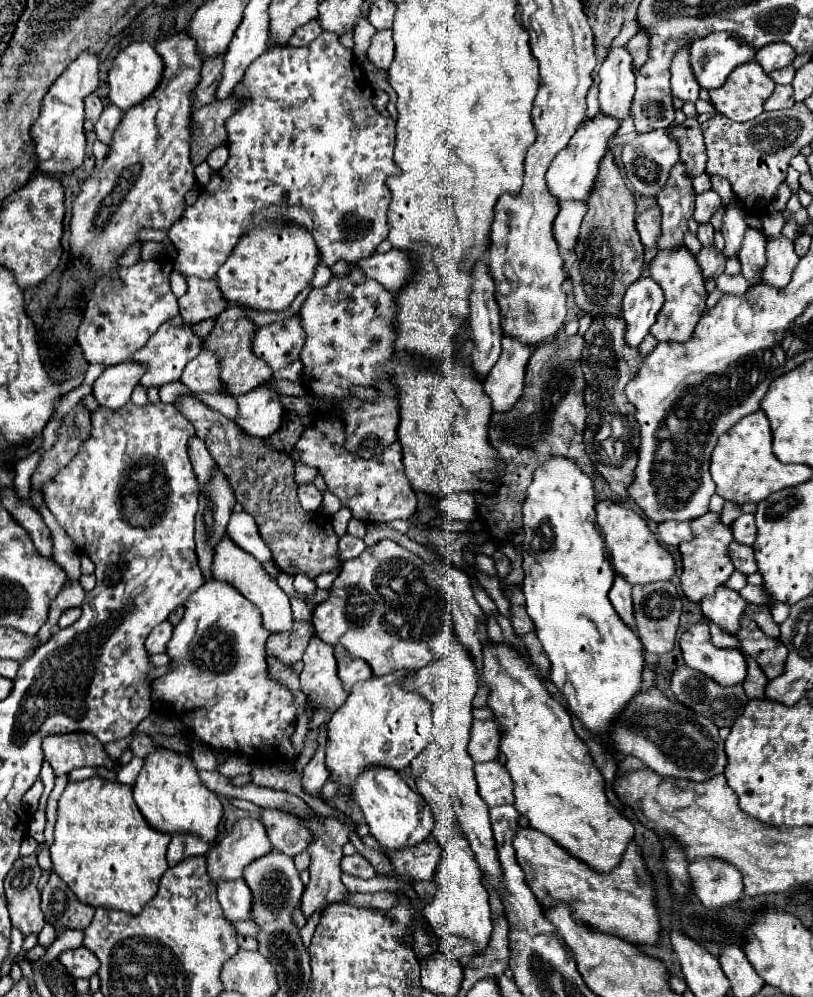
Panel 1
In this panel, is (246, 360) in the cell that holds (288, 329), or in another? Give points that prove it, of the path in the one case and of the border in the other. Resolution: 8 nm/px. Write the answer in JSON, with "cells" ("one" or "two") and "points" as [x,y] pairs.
{"cells":"two","points":[[257,328],[253,338],[251,338],[253,354],[258,356],[260,361],[265,361],[274,373]]}

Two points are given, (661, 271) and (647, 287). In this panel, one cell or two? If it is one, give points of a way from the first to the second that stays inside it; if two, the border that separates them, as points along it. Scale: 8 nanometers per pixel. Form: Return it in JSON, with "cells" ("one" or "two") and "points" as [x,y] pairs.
{"cells":"two","points":[[646,273],[651,278],[654,278],[655,282],[659,283],[664,294],[663,306],[661,306],[661,310],[657,314],[655,324],[651,327]]}

